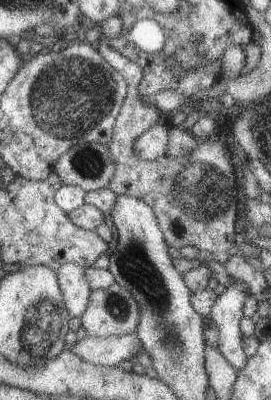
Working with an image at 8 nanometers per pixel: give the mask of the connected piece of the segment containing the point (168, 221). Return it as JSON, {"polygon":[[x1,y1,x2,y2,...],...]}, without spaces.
{"polygon":[[102,36,94,44,106,62,127,82,125,97,114,118,112,136,107,144,110,160,114,164,108,188,116,196,131,196,151,206,168,247,190,245,211,257,228,250,238,239,234,233,238,205,234,167,230,164,231,154,226,150,225,141,217,136,201,140,187,157,172,158,164,154,151,161,141,159,133,151,134,142,142,132,160,122,159,110,138,94,137,86,142,71,140,65,112,50]]}

